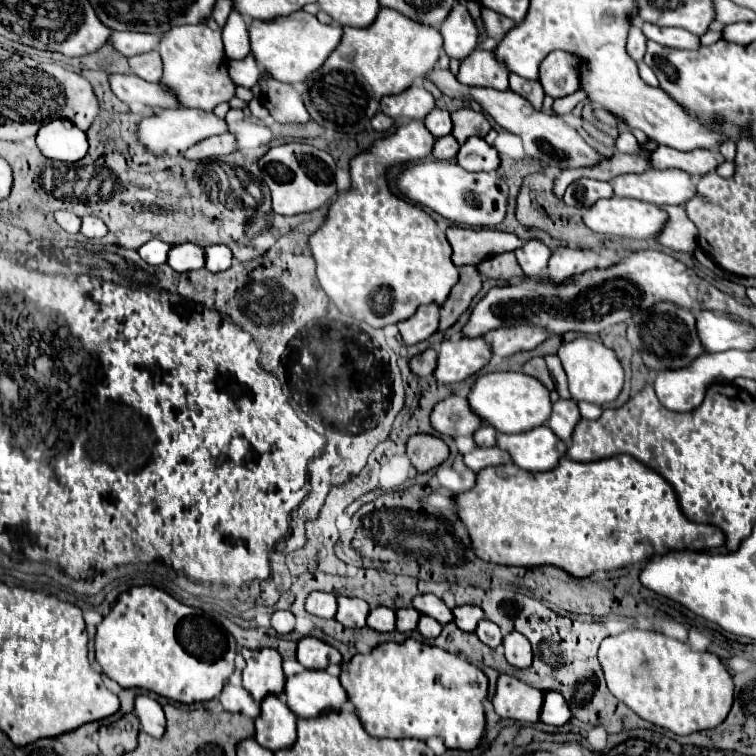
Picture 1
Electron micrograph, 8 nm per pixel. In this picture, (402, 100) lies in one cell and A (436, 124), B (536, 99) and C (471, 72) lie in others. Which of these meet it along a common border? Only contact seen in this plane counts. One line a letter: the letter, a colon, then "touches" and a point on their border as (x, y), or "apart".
A: touches (428, 113)
B: apart
C: apart

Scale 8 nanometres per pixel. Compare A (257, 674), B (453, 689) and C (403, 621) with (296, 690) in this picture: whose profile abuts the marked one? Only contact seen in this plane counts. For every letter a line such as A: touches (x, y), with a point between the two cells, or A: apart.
A: touches (283, 686)
B: touches (343, 688)
C: apart

